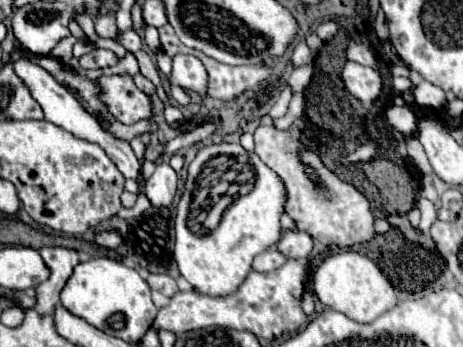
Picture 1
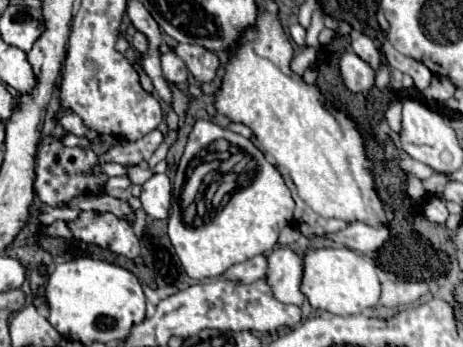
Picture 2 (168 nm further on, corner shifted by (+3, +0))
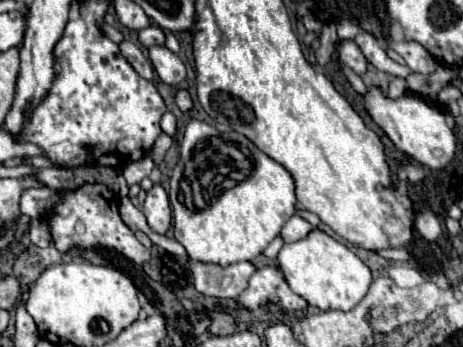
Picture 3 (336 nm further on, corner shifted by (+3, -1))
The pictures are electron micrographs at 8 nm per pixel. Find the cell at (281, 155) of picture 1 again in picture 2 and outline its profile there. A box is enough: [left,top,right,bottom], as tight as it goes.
[284,175,348,239]

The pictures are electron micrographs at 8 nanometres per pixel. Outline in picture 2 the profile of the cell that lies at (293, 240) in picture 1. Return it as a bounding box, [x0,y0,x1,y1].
[268,247,304,305]

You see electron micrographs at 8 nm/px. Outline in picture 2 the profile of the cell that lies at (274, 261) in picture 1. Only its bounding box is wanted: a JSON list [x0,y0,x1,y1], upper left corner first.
[224,255,268,283]

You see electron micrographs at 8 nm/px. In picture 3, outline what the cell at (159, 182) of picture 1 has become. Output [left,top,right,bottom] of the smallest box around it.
[142,184,172,236]

